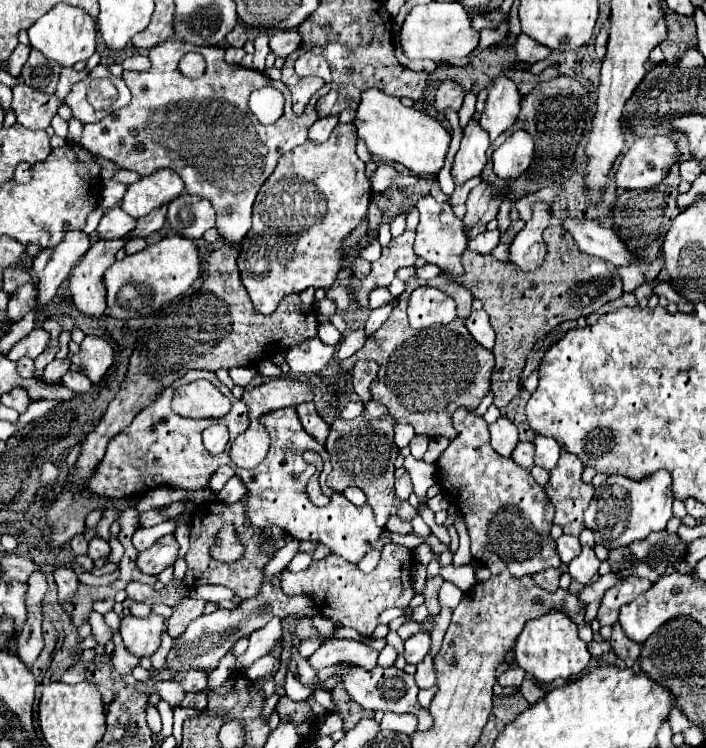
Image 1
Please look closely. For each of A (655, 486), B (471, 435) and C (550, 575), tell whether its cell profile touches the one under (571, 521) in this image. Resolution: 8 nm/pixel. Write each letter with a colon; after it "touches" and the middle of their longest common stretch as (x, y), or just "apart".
A: touches (585, 509)
B: touches (551, 503)
C: apart

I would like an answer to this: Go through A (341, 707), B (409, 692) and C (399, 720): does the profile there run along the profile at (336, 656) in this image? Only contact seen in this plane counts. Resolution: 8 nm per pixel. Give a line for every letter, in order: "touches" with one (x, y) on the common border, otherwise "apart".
A: apart
B: touches (363, 667)
C: apart

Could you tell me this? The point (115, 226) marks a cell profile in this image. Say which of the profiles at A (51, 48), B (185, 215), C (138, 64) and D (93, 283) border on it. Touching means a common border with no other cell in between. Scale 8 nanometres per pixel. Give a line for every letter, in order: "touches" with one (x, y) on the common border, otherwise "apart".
A: apart
B: apart
C: apart
D: touches (109, 239)

